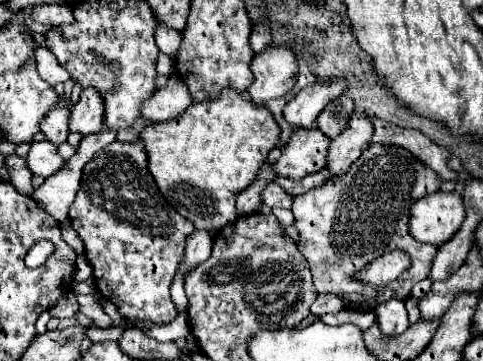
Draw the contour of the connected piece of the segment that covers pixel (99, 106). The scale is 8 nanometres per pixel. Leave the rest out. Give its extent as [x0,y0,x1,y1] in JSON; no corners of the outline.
[70,88,104,136]

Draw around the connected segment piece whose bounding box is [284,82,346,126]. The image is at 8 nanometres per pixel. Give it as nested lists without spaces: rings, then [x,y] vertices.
[[[316,82],[300,90],[284,108],[284,118],[292,126],[314,126],[318,114],[332,102],[332,98],[338,98],[344,90],[344,82]]]

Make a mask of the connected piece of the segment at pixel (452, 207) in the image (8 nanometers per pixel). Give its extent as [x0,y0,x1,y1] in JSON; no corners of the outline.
[410,192,464,246]

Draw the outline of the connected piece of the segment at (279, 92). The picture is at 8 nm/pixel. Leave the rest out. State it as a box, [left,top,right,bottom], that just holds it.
[248,48,296,106]

